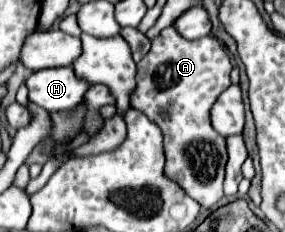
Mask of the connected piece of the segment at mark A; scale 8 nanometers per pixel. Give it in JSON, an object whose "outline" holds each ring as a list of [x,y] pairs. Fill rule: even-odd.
{"outline":[[[173,26],[161,30],[161,34],[151,42],[151,50],[147,52],[145,60],[141,60],[141,68],[137,64],[137,90],[131,96],[131,106],[145,112],[149,120],[153,120],[163,130],[165,138],[163,146],[167,158],[165,174],[177,180],[183,186],[183,190],[203,208],[209,208],[223,198],[223,176],[227,164],[225,136],[217,134],[217,130],[209,120],[209,112],[219,94],[225,88],[229,88],[231,68],[233,64],[215,36],[205,36],[199,40],[183,40],[183,36]]]}

